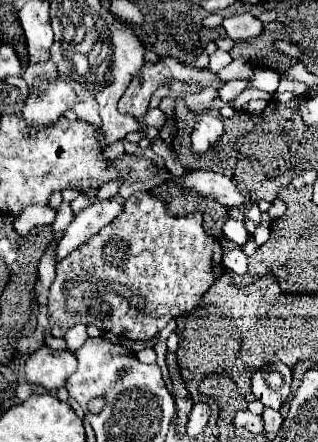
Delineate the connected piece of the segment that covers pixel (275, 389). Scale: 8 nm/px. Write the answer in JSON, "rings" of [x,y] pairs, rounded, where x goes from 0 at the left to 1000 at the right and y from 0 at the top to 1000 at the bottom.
{"rings":[[[840,821],[814,839],[796,844],[789,853],[789,880],[802,898],[833,916],[865,930],[884,925],[909,894],[909,871],[915,871],[915,835],[884,821]]]}

